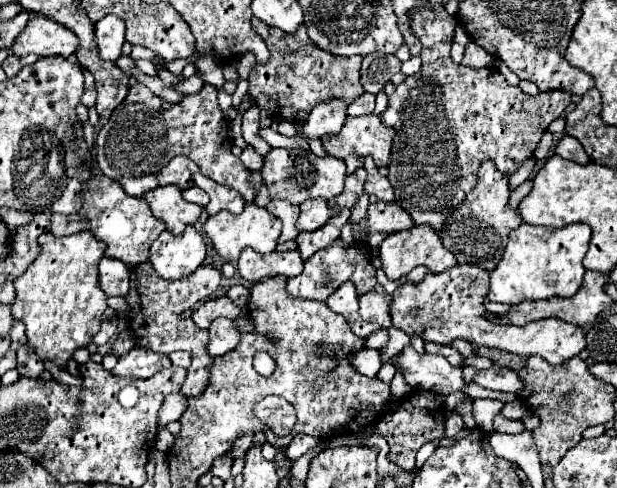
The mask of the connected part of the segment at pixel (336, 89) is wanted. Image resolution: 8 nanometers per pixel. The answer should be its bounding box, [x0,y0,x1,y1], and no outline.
[249,17,363,121]

